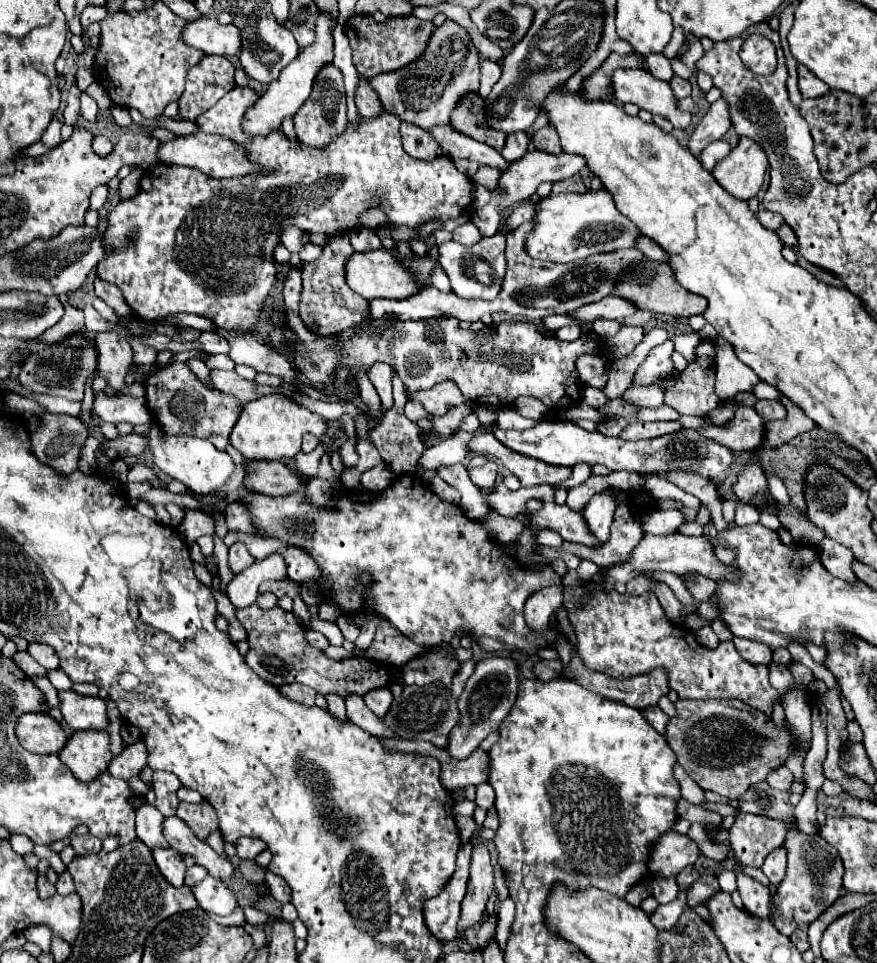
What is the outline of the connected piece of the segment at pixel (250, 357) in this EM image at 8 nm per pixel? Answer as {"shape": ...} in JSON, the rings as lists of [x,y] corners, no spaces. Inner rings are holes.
{"shape":[[[218,330],[220,336],[224,336],[230,342],[230,352],[228,356],[236,364],[246,364],[252,366],[256,372],[268,372],[268,374],[278,374],[284,378],[284,394],[288,396],[292,390],[294,382],[294,372],[290,370],[290,364],[286,356],[274,352],[272,348],[258,344],[252,334],[244,334],[240,330]]]}

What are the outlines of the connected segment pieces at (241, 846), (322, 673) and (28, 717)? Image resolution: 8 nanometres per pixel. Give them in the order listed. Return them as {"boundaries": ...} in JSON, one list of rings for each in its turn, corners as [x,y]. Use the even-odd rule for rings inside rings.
{"boundaries":[[[[240,838],[236,842],[236,850],[238,850],[240,858],[254,860],[262,850],[266,850],[266,844],[262,840],[256,840],[256,838]]],[[[250,604],[246,608],[236,608],[236,618],[244,626],[248,634],[250,652],[246,654],[246,664],[264,680],[272,682],[274,686],[282,684],[306,684],[320,694],[338,694],[340,698],[348,698],[352,694],[364,696],[374,688],[386,688],[396,680],[398,670],[390,666],[380,666],[370,662],[368,658],[352,656],[346,660],[332,660],[322,650],[310,646],[306,640],[306,628],[302,622],[292,614],[282,610],[280,606],[274,608],[260,608],[258,604]]],[[[22,714],[16,726],[16,736],[28,752],[58,754],[66,746],[66,732],[50,714]]]]}

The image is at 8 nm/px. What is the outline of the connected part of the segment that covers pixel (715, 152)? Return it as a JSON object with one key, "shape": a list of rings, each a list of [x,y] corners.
{"shape":[[[716,140],[716,142],[708,144],[708,146],[702,150],[700,162],[702,162],[702,166],[704,166],[706,170],[712,172],[714,166],[716,166],[718,162],[722,162],[728,154],[730,154],[730,144],[724,142],[724,140]]]}

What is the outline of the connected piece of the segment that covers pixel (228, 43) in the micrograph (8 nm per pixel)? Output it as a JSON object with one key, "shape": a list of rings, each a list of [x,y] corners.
{"shape":[[[200,16],[192,20],[182,30],[182,40],[186,46],[204,50],[206,54],[234,56],[240,50],[240,32],[234,24],[222,26],[214,16]]]}

